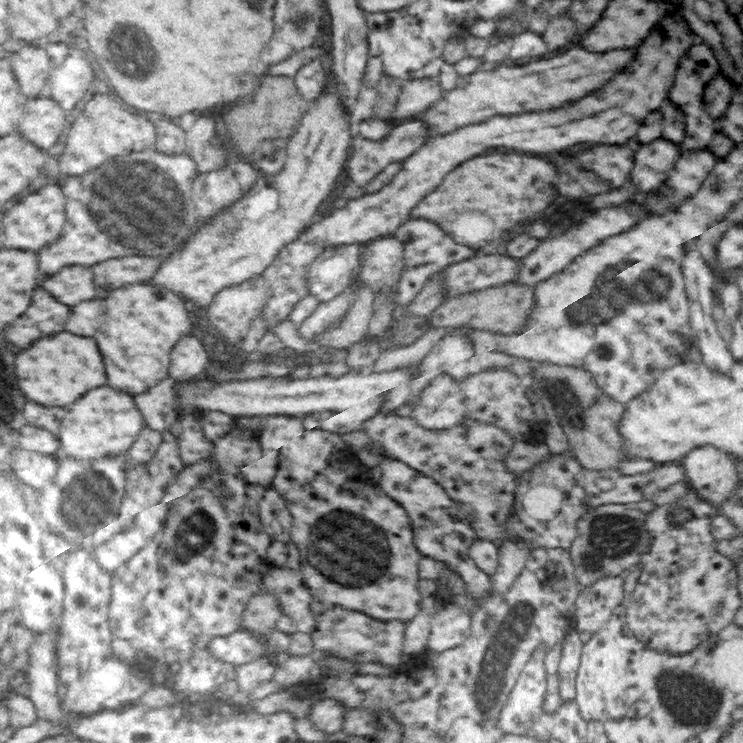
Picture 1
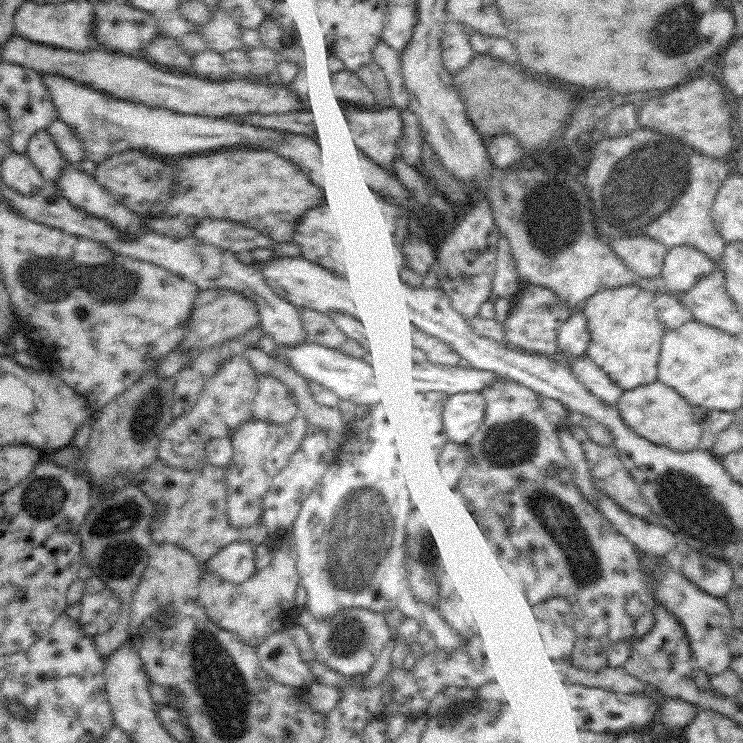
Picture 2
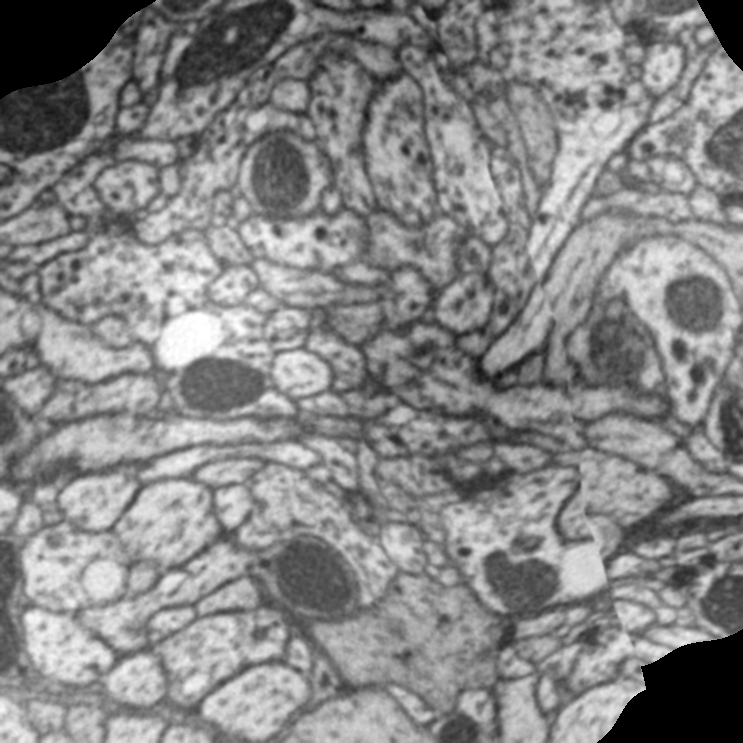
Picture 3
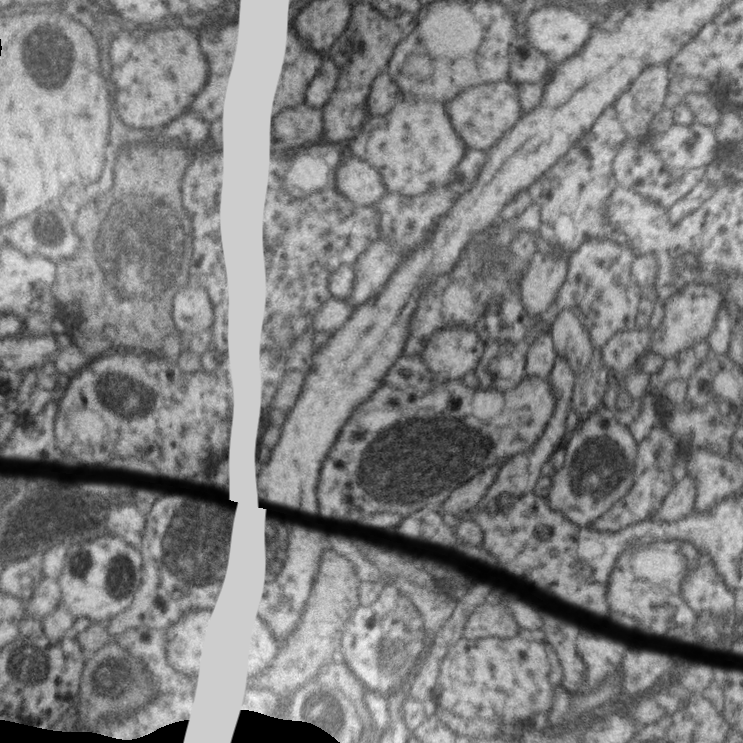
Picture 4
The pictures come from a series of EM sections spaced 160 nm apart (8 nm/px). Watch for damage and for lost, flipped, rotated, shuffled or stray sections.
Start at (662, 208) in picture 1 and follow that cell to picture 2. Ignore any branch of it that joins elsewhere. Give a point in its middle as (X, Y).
(17, 170)

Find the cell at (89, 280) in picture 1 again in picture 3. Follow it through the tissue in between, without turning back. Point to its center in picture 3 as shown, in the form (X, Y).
(165, 622)

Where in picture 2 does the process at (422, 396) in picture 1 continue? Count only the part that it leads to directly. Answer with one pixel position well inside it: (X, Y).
(272, 403)

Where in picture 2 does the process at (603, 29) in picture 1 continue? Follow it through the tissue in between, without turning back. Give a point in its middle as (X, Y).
(65, 25)

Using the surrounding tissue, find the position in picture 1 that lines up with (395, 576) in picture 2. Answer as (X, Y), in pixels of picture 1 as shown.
(308, 580)

